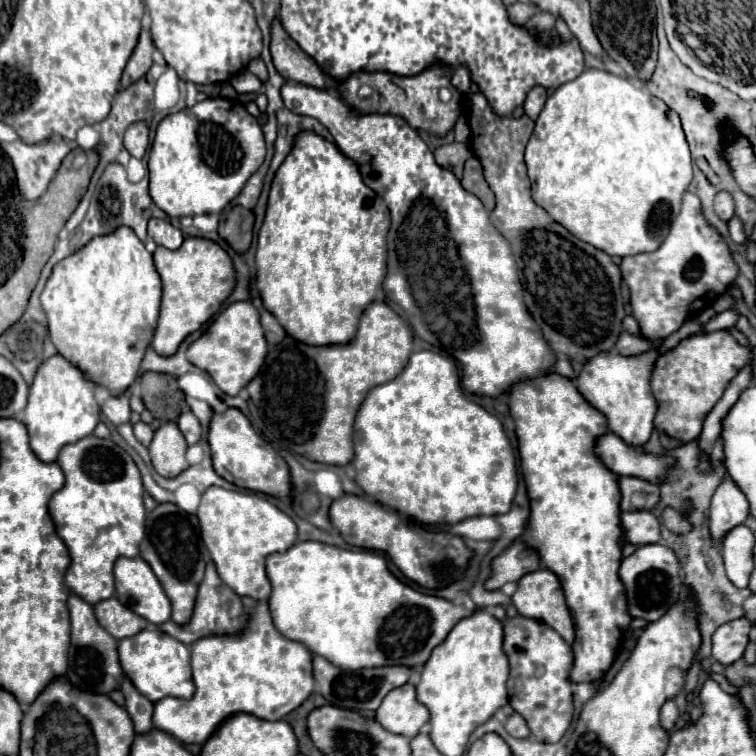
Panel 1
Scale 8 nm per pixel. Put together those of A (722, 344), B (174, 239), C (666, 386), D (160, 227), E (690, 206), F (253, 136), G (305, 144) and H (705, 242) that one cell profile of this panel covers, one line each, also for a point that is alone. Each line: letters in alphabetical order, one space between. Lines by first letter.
A C
B D
E H
F
G

